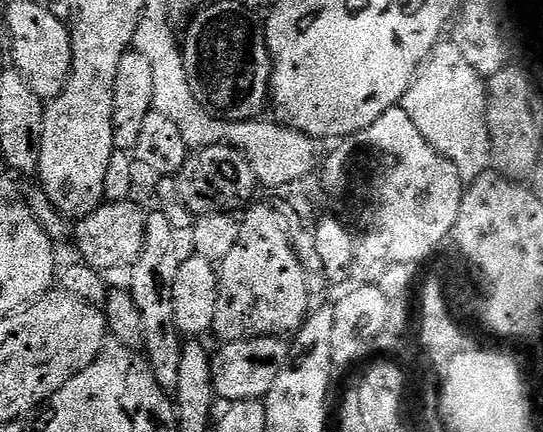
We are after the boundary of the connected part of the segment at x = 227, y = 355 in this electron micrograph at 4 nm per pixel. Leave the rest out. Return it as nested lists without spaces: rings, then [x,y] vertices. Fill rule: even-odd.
[[[284,335],[250,337],[219,347],[217,354],[210,357],[213,395],[218,401],[227,400],[229,404],[264,397],[293,354],[292,341]],[[261,362],[263,367],[259,366]]]

